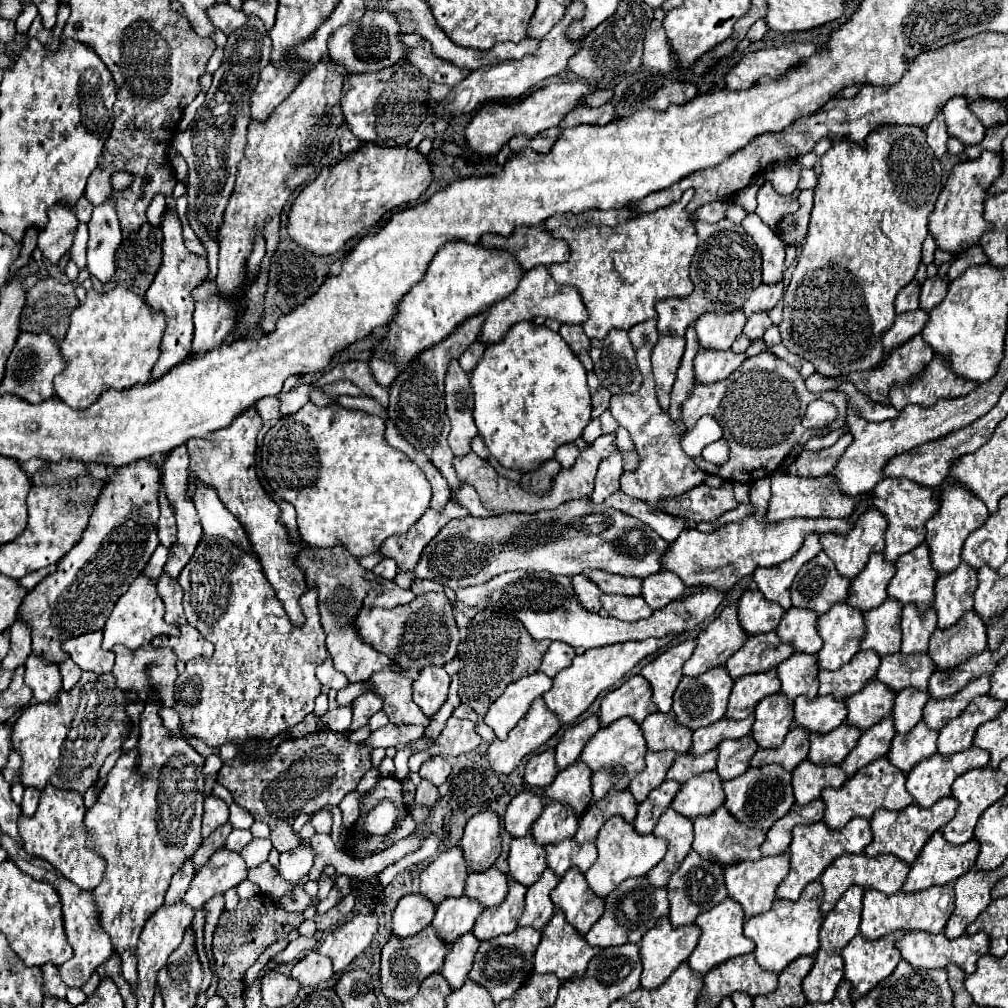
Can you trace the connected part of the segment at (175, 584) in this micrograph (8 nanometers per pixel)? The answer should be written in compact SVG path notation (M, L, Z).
M163 573L157 581L157 591L165 603L165 621L171 625L185 625L185 613L183 613L183 589L177 579Z

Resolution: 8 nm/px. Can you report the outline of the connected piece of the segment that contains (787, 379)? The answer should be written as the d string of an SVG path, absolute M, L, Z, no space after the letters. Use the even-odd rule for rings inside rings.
M771 351L749 357L725 381L715 381L711 385L701 385L699 381L695 381L691 395L681 405L681 419L691 429L699 421L699 417L703 417L703 413L715 417L723 427L723 437L731 447L731 459L725 465L711 465L705 459L697 457L694 459L697 467L705 473L735 483L753 483L757 479L773 475L795 445L805 445L813 435L822 433L821 430L805 429L801 425L805 407L815 399L829 401L837 407L839 417L833 423L833 429L845 427L847 393L809 393L799 371L783 359L777 359Z

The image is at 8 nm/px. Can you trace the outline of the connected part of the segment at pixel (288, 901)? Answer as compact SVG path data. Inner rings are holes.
M297 885L285 897L281 897L277 907L283 911L305 911L309 907L309 903L311 903L311 897L303 891L301 885Z

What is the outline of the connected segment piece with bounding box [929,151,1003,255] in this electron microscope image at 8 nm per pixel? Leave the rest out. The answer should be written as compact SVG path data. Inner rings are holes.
M985 151L977 159L967 159L963 163L953 165L953 171L935 203L935 211L929 217L929 233L935 237L937 247L949 253L961 253L967 247L979 243L989 223L983 219L983 201L987 197L987 189L1001 175L1003 155Z

